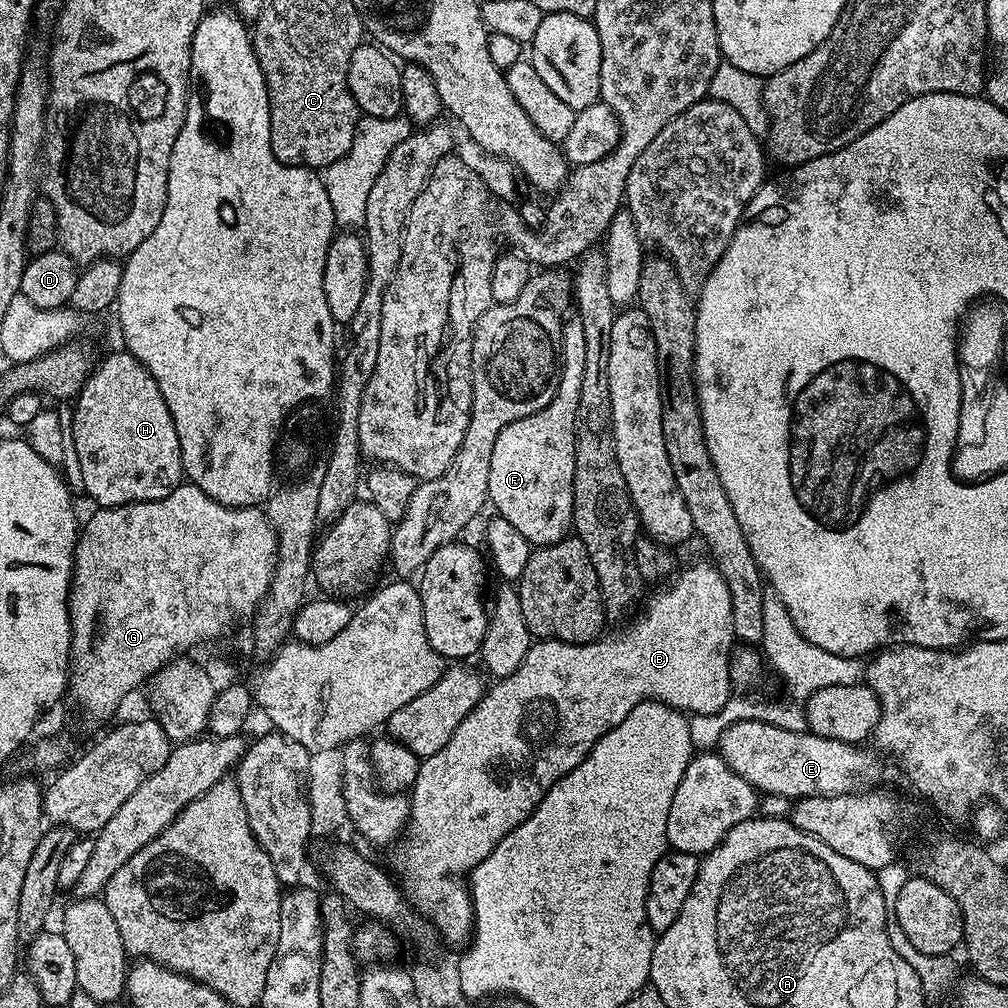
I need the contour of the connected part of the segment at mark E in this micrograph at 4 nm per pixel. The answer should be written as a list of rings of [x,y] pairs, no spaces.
[[[739,720],[720,734],[718,755],[734,774],[746,778],[757,793],[784,795],[795,802],[801,796],[847,796],[861,786],[874,785],[884,764],[869,748],[815,736],[807,730],[795,732],[757,720]]]

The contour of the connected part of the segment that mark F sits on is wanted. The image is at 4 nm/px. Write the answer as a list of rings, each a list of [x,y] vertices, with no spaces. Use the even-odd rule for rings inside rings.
[[[568,318],[564,321],[564,340],[560,344],[562,353],[562,363],[560,365],[560,381],[558,382],[558,390],[554,394],[554,398],[550,398],[550,402],[546,406],[542,406],[542,410],[538,410],[538,414],[530,414],[526,418],[518,418],[518,422],[510,422],[510,426],[506,426],[506,430],[502,430],[502,434],[498,434],[497,440],[494,442],[494,454],[490,454],[490,482],[488,483],[488,499],[491,507],[496,507],[495,511],[502,518],[506,518],[506,522],[510,522],[510,526],[514,526],[514,530],[518,530],[518,534],[522,534],[522,538],[526,538],[534,546],[543,546],[545,544],[553,544],[564,539],[569,535],[572,528],[572,503],[574,502],[574,454],[576,453],[576,415],[578,414],[578,398],[582,394],[582,370],[584,369],[584,359],[586,358],[586,330],[582,330],[582,322],[579,318]]]

